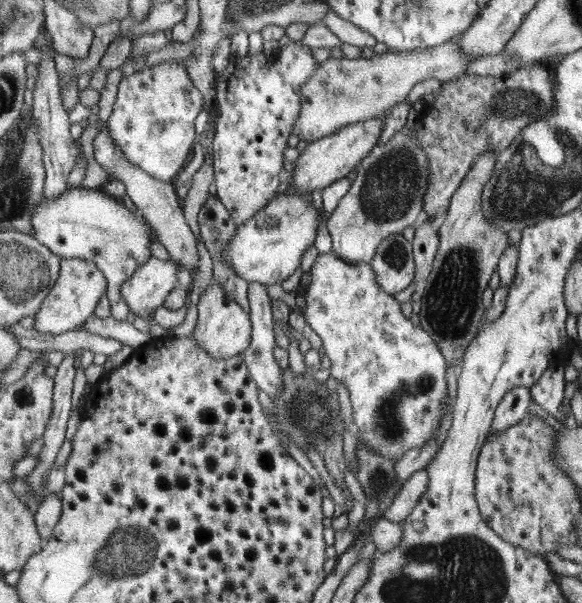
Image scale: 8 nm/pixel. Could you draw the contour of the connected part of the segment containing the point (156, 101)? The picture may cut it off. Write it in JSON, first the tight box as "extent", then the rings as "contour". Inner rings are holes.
{"extent":[106,60,205,182],"contour":[[[171,60],[160,62],[129,77],[122,76],[118,85],[116,102],[112,113],[106,120],[114,145],[138,165],[150,177],[162,182],[170,182],[180,174],[180,167],[187,165],[188,153],[196,141],[194,119],[202,111],[205,103],[201,90],[193,84],[184,61]]]}

